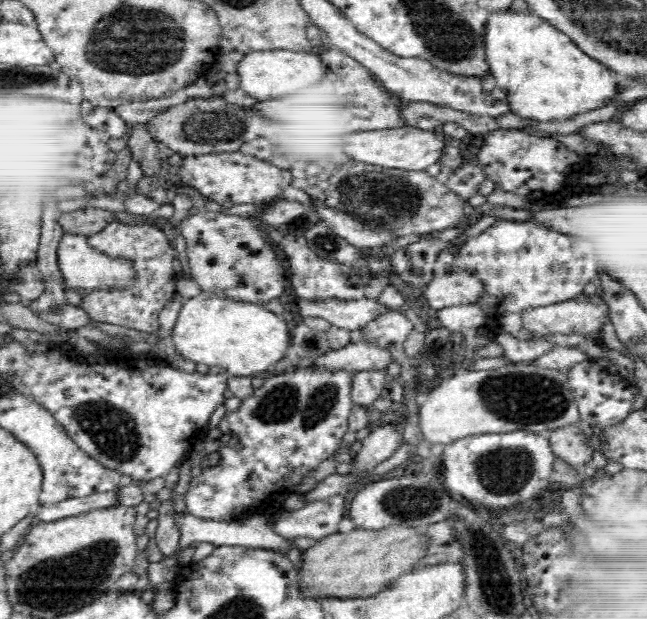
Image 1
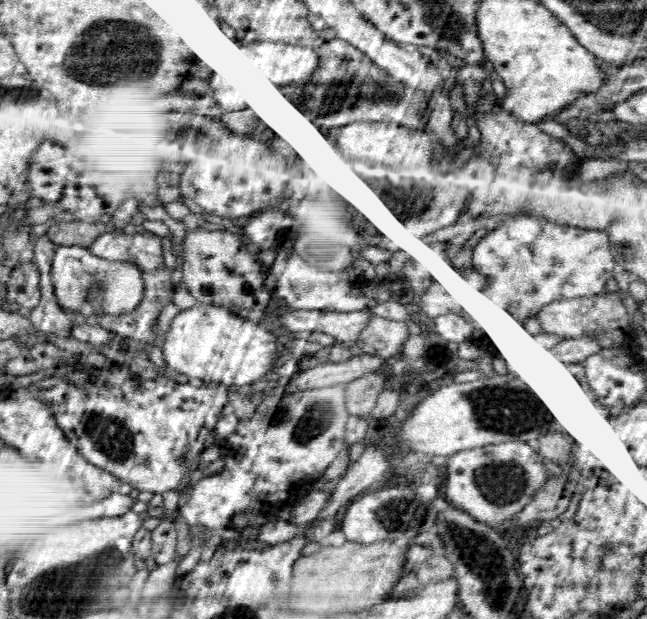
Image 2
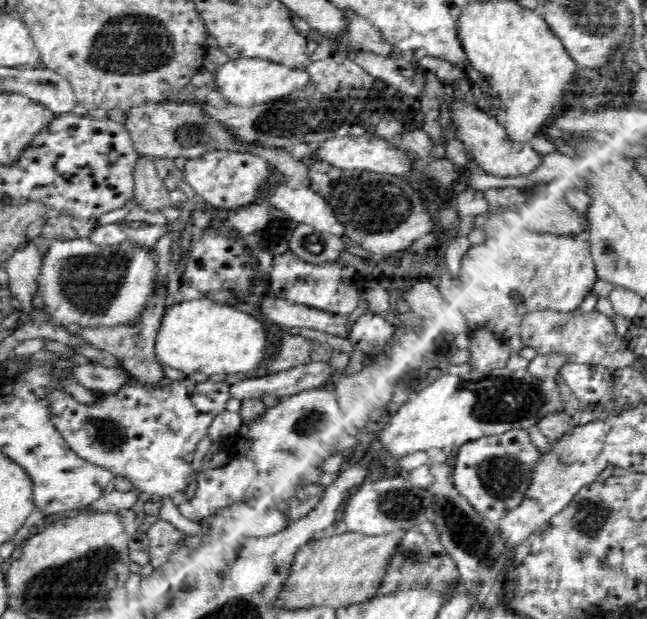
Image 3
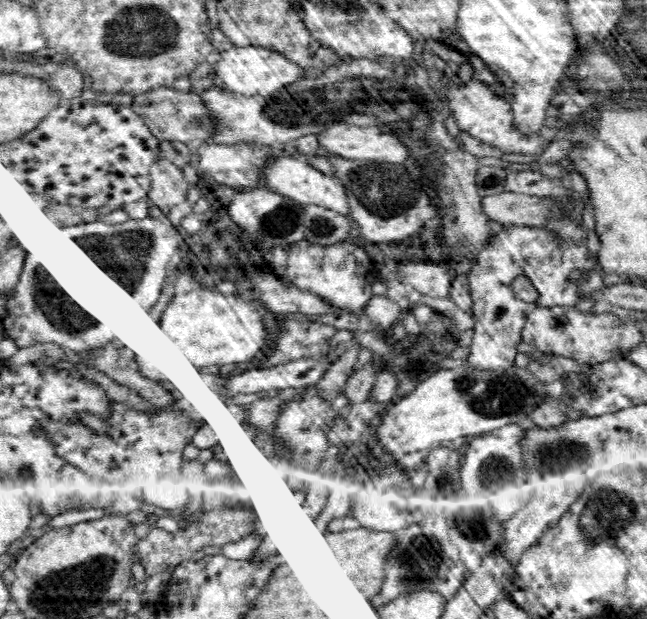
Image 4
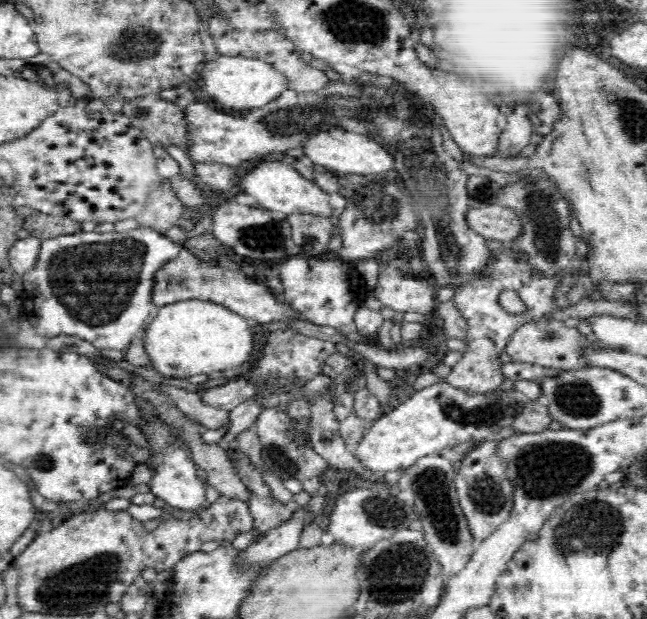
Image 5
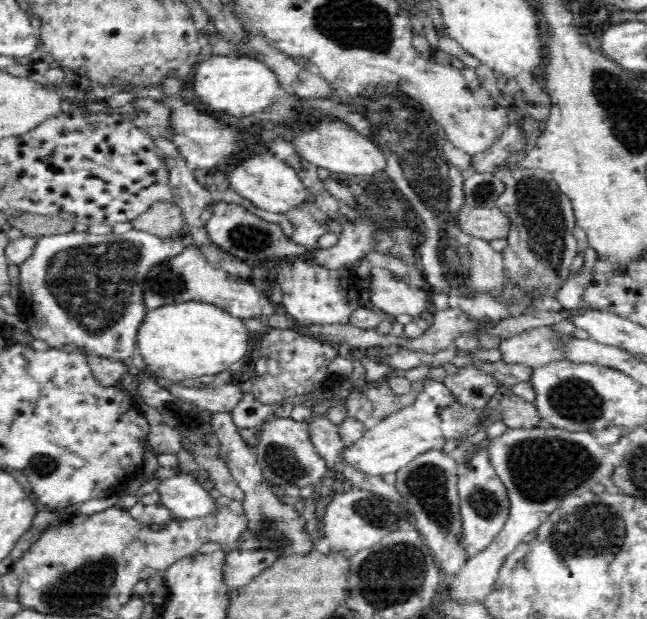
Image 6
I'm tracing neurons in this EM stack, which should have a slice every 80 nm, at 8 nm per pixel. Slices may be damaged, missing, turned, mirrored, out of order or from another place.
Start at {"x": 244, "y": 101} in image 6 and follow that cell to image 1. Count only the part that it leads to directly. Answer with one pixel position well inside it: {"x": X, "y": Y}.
{"x": 269, "y": 74}

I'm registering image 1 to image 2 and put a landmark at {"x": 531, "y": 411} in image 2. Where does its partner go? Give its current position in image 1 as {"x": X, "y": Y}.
{"x": 535, "y": 400}

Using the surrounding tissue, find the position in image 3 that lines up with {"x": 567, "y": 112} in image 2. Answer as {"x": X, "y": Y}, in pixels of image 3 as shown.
{"x": 561, "y": 125}

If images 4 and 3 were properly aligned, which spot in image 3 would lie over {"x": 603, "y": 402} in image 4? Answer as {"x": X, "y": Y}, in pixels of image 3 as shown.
{"x": 601, "y": 407}

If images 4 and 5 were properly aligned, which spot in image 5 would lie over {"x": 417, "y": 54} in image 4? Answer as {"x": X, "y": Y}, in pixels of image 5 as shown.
{"x": 416, "y": 59}

